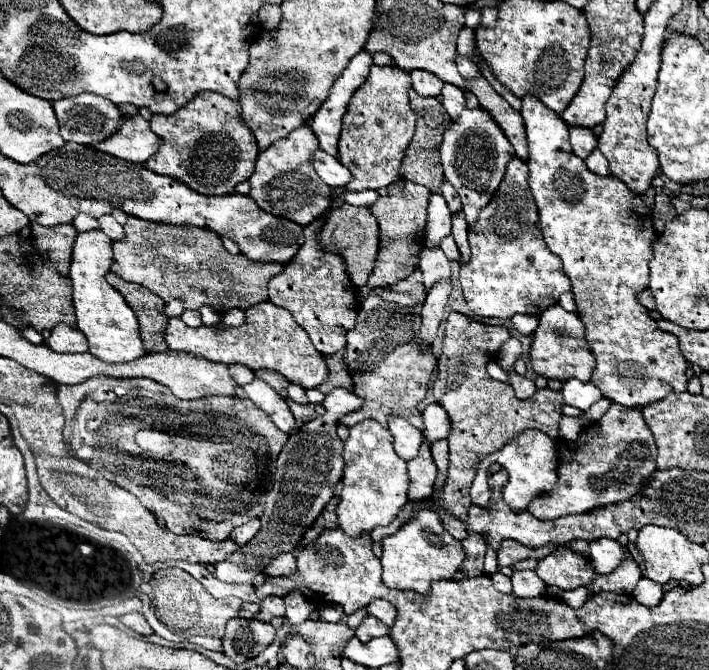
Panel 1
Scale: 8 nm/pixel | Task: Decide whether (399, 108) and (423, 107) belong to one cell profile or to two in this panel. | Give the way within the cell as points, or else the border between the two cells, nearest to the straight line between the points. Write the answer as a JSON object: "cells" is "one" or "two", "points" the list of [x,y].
{"cells":"two","points":[[401,180],[401,164],[416,130],[417,115],[411,110],[408,97],[409,90],[412,87]]}

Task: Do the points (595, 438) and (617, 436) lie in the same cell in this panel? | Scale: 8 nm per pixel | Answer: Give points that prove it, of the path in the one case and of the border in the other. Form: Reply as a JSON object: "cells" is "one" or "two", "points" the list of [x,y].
{"cells":"one","points":[[605,443]]}

